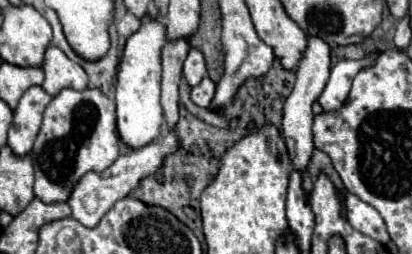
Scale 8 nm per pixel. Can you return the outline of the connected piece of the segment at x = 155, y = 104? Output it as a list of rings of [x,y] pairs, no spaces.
[[[150,16],[142,18],[142,26],[126,40],[124,56],[116,76],[116,116],[118,134],[130,148],[142,148],[154,142],[162,130],[162,106],[160,106],[160,50],[166,42],[166,30]]]

